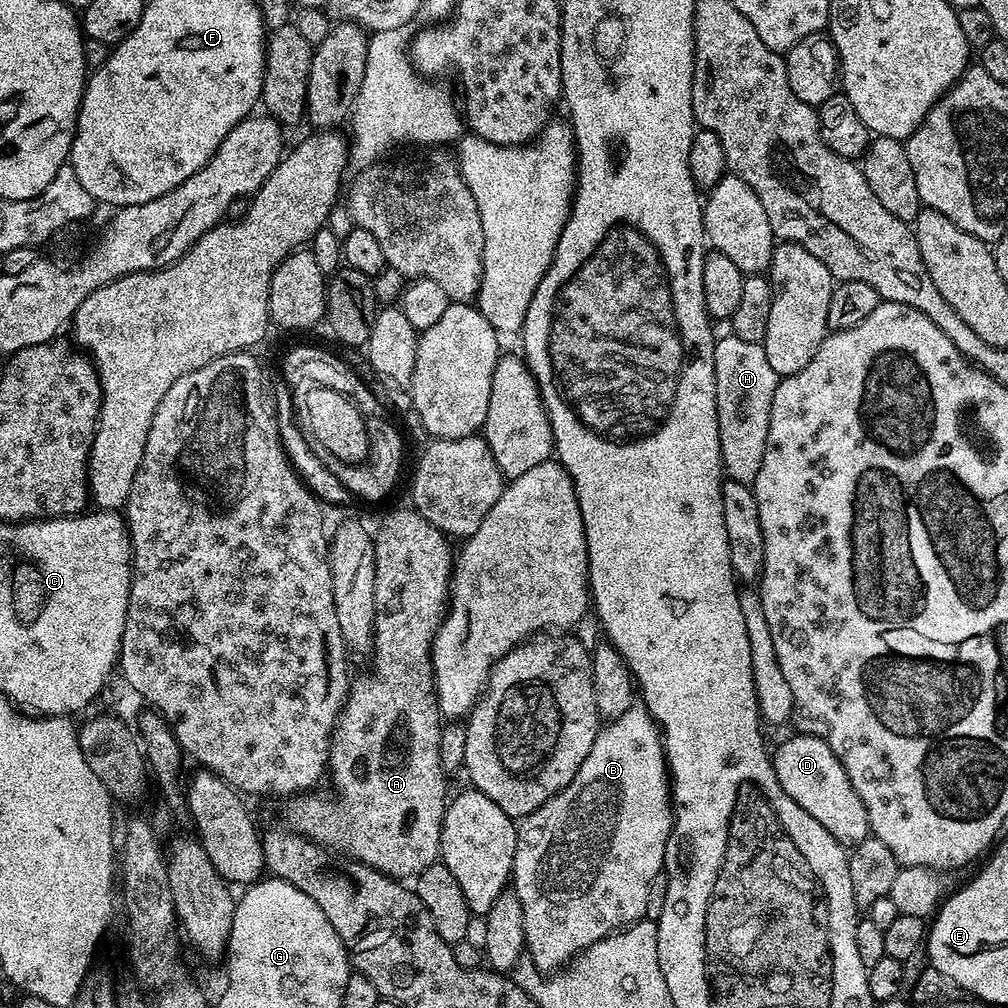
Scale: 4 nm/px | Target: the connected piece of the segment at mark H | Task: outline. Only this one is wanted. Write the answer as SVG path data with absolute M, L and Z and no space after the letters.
M733 335L717 340L714 382L720 457L725 477L751 486L756 481L758 470L762 470L762 454L766 454L766 434L770 430L770 406L778 383L778 377L766 359L763 344L742 342L742 338Z

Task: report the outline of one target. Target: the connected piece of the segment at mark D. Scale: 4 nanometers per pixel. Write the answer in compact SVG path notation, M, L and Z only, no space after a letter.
M795 734L789 740L784 740L777 746L776 752L771 753L774 774L794 802L810 814L833 836L840 844L855 846L869 839L870 829L868 827L868 815L866 806L862 806L862 798L858 798L858 790L850 782L842 762L817 736L806 736Z

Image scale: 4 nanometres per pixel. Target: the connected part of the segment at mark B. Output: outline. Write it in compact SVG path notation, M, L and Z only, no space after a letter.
M633 706L616 720L607 721L596 733L594 746L590 746L590 754L586 754L586 762L578 766L578 774L574 774L571 782L554 798L550 798L538 810L523 817L516 824L516 849L514 850L514 866L511 883L522 902L522 918L524 919L524 946L527 959L542 974L552 974L572 963L581 952L585 952L594 942L613 935L625 926L631 926L646 916L646 898L650 884L656 876L661 875L666 854L666 842L672 829L672 790L668 774L668 761L664 759L664 741L655 720L643 706Z

